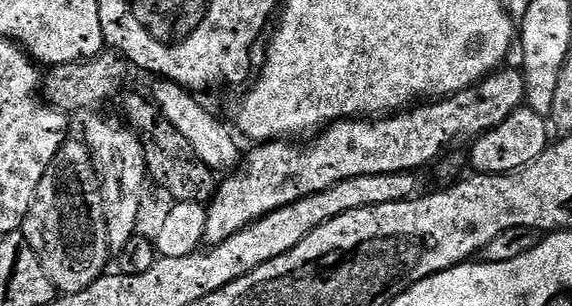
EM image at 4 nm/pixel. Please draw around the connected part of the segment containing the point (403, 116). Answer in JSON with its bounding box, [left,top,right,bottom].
[205,68,525,247]

